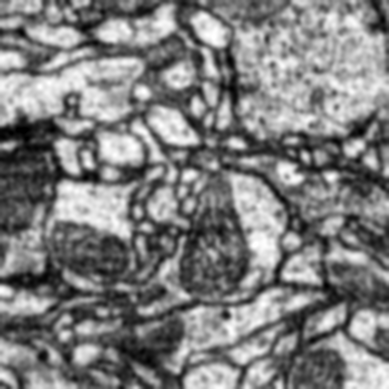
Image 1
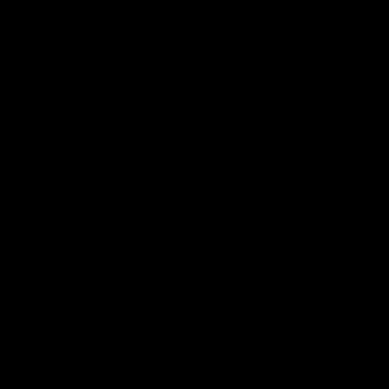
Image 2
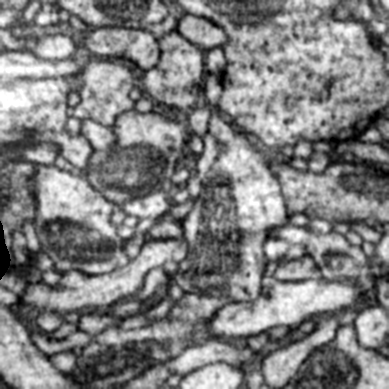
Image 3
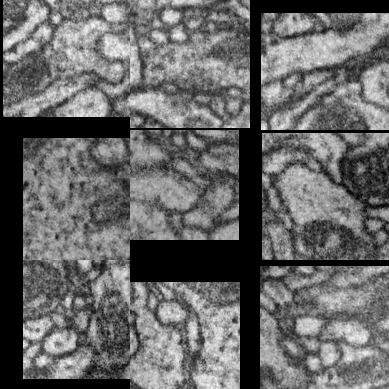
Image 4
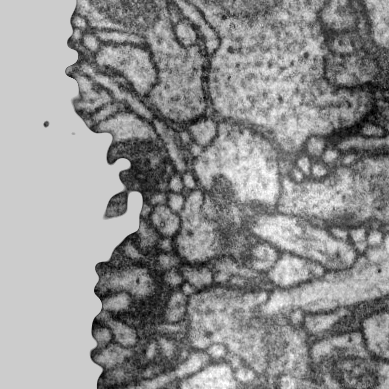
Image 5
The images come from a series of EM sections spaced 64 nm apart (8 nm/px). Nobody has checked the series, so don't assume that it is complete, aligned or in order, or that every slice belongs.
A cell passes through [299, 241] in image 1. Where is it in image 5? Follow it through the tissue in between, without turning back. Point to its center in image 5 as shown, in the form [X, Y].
[263, 258]

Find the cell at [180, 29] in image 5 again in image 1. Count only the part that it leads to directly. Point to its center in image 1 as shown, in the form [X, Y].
[209, 29]

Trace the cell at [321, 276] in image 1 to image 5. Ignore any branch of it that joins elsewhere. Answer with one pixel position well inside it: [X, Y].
[290, 271]

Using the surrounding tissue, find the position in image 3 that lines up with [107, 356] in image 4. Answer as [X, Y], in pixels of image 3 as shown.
[214, 237]

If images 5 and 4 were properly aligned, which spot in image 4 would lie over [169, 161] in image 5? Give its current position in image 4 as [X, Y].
[62, 280]

